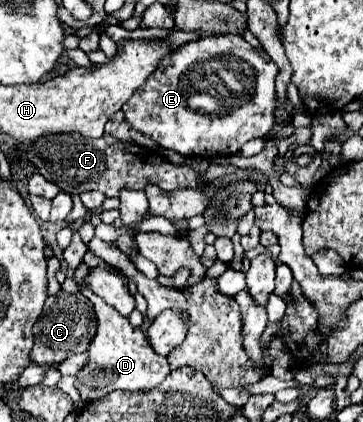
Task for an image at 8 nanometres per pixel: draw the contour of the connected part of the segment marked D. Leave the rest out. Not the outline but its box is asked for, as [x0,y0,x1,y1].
[74,265,170,403]

